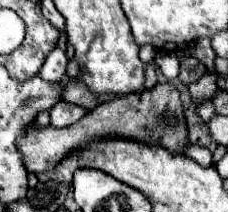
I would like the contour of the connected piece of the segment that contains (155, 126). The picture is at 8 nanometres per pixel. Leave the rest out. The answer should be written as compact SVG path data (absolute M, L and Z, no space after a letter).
M155 85L153 89L139 91L133 95L117 97L109 103L95 107L89 115L79 119L69 127L43 127L35 129L35 121L21 131L21 139L17 139L17 149L21 151L21 161L25 169L31 173L41 173L53 169L67 153L79 147L87 147L91 141L101 137L125 137L143 143L163 143L165 149L171 153L183 153L183 145L187 143L187 125L181 107L179 93L173 85Z

